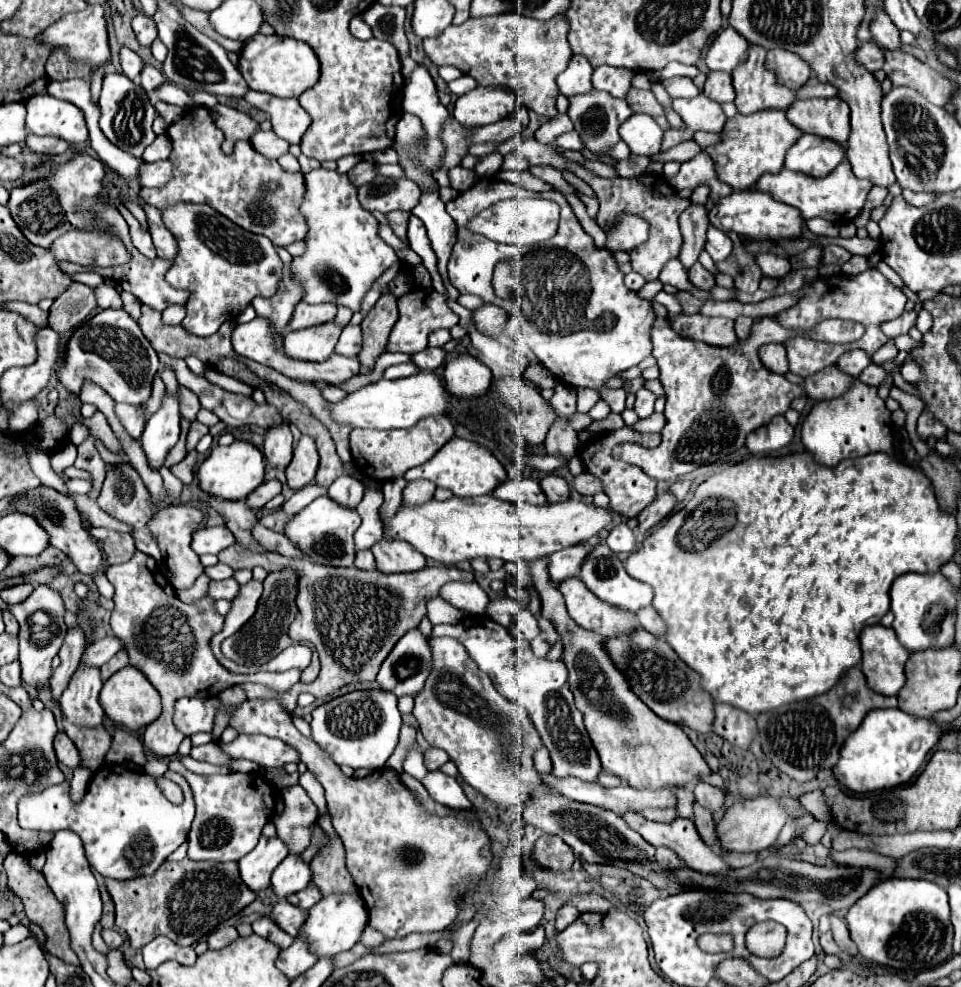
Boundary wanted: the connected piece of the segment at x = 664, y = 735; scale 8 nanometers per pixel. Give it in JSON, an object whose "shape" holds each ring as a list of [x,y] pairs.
{"shape":[[[541,557],[541,559],[533,559],[527,561],[527,573],[531,575],[531,581],[539,593],[541,599],[541,615],[545,619],[549,619],[555,625],[555,631],[563,643],[563,655],[561,661],[565,663],[567,671],[569,671],[569,687],[575,695],[575,707],[583,713],[585,719],[585,727],[587,733],[593,741],[595,751],[599,753],[599,759],[603,763],[603,769],[619,775],[621,779],[625,779],[631,787],[635,789],[663,789],[663,787],[679,787],[685,785],[689,781],[699,781],[697,775],[709,775],[711,769],[707,767],[705,759],[701,757],[701,753],[695,749],[695,745],[691,743],[691,739],[683,733],[683,729],[675,723],[669,723],[661,717],[657,717],[629,687],[629,681],[625,679],[625,675],[615,667],[615,663],[611,661],[609,653],[605,651],[605,639],[593,631],[585,631],[583,627],[577,627],[577,623],[573,623],[573,619],[569,619],[569,613],[565,609],[565,601],[561,591],[555,587],[555,583],[549,579],[549,557]]]}

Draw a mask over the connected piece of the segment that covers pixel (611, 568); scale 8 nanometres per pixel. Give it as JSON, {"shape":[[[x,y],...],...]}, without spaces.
{"shape":[[[599,545],[599,547],[591,549],[591,553],[587,555],[587,559],[579,571],[579,579],[599,599],[607,599],[609,603],[613,603],[617,607],[625,607],[629,611],[639,611],[643,607],[649,607],[653,601],[653,589],[647,583],[641,583],[641,581],[629,577],[629,573],[623,567],[623,561],[607,545]]]}

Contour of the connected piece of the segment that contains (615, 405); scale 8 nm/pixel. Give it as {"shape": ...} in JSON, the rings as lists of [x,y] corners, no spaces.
{"shape":[[[603,389],[601,395],[603,395],[603,401],[609,403],[611,411],[621,413],[625,409],[625,397],[627,397],[625,391],[619,391],[619,389]]]}

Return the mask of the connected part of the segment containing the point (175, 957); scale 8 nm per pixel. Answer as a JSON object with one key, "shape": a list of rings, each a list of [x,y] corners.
{"shape":[[[155,937],[151,943],[143,947],[143,961],[147,969],[155,969],[165,961],[177,961],[181,965],[193,965],[197,953],[193,947],[181,947],[169,937]]]}

